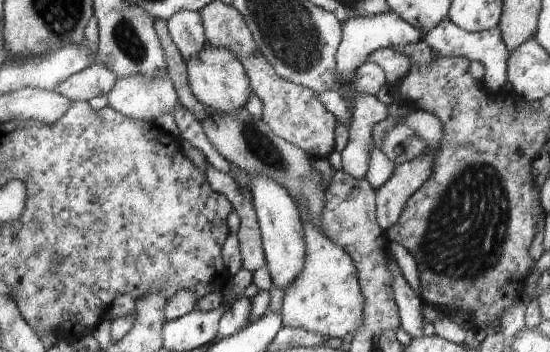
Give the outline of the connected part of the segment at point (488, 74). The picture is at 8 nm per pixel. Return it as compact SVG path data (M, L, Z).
M448 16L442 19L437 26L428 34L425 34L423 41L433 50L433 53L440 58L460 57L469 61L478 61L485 66L484 86L494 92L502 92L507 80L507 60L510 56L506 45L501 37L500 27L494 27L479 33L469 33L462 30Z

